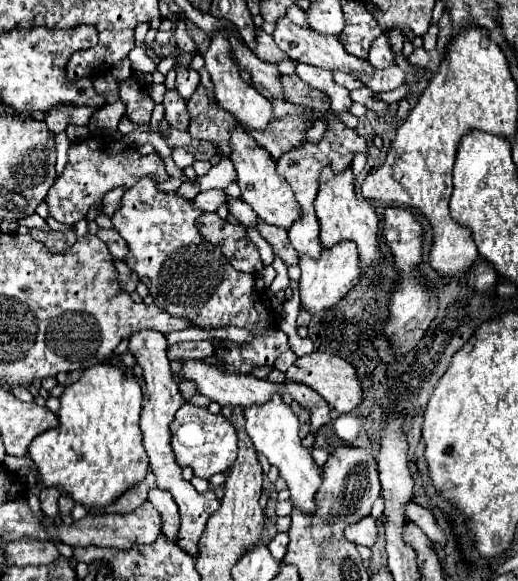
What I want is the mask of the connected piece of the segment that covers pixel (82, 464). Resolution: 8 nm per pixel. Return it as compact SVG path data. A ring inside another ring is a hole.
M109 363L85 369L59 397L59 425L43 431L29 445L43 485L57 487L87 509L101 509L113 503L121 491L139 483L147 475L147 455L139 429L141 399L141 387L131 371Z

